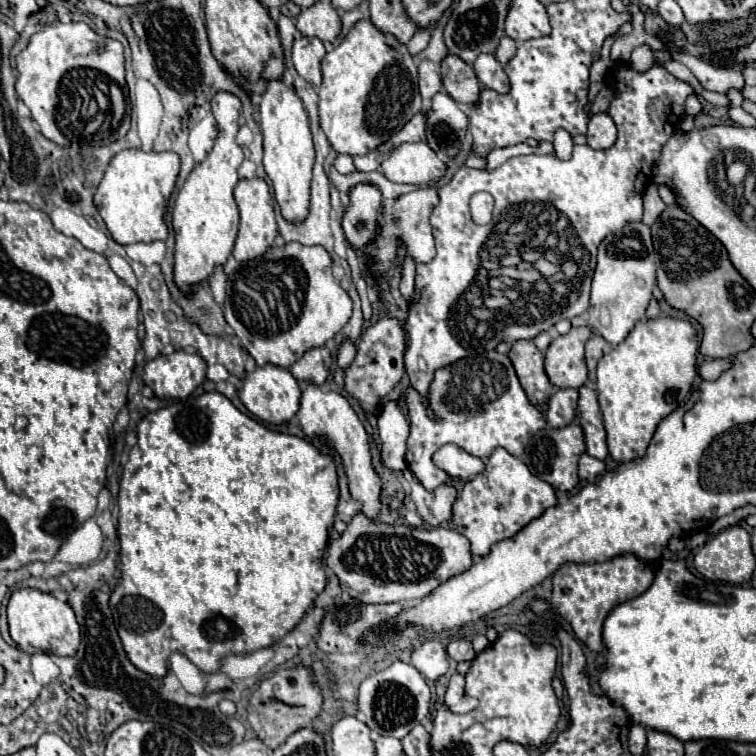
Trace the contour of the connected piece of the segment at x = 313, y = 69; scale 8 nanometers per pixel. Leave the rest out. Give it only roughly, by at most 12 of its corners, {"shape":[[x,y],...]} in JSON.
{"shape":[[297,38],[293,64],[307,82],[321,84],[325,46],[319,38]]}

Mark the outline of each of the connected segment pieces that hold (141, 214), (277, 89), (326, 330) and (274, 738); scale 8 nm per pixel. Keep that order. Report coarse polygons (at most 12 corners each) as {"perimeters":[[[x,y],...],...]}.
{"perimeters":[[[117,152],[93,204],[113,240],[167,240],[175,152]],[[269,80],[263,166],[285,218],[307,216],[315,148],[303,100]],[[323,246],[227,278],[225,320],[259,366],[293,366],[349,320]],[[305,666],[251,694],[247,722],[271,750],[309,728],[321,692]]]}

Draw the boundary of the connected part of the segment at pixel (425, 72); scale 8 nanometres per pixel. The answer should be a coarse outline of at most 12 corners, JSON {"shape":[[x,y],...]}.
{"shape":[[429,60],[419,62],[423,108],[441,90],[441,74]]}

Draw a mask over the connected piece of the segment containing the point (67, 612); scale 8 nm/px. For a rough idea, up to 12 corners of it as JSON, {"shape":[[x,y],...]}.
{"shape":[[33,588],[7,606],[13,642],[29,656],[71,656],[79,624],[67,602]]}

